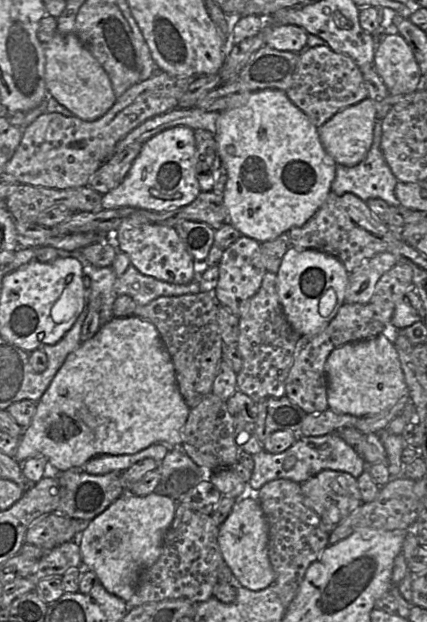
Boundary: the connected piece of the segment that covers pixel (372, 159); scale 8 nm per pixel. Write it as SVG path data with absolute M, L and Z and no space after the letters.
M376 120L373 142L365 157L353 167L337 164L331 191L336 195L352 193L364 202L371 198L384 200L390 206L401 205L395 196L397 179L386 163L380 144L382 125Z

